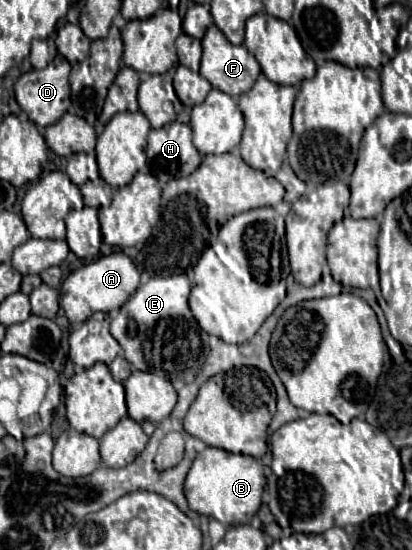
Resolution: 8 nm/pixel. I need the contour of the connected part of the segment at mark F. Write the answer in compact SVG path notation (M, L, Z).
M212 24L206 30L206 36L202 38L202 64L200 64L200 74L218 90L230 94L230 96L240 96L252 88L260 74L260 64L256 58L246 50L246 46L234 46L226 40L226 36Z

